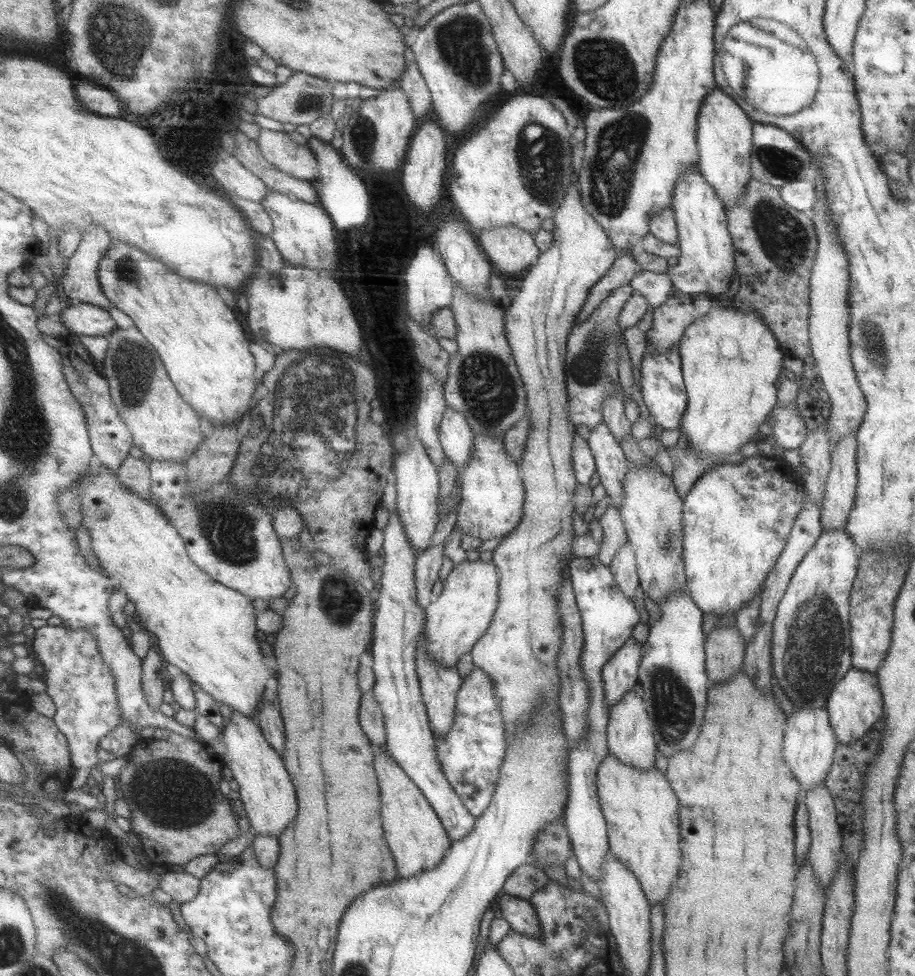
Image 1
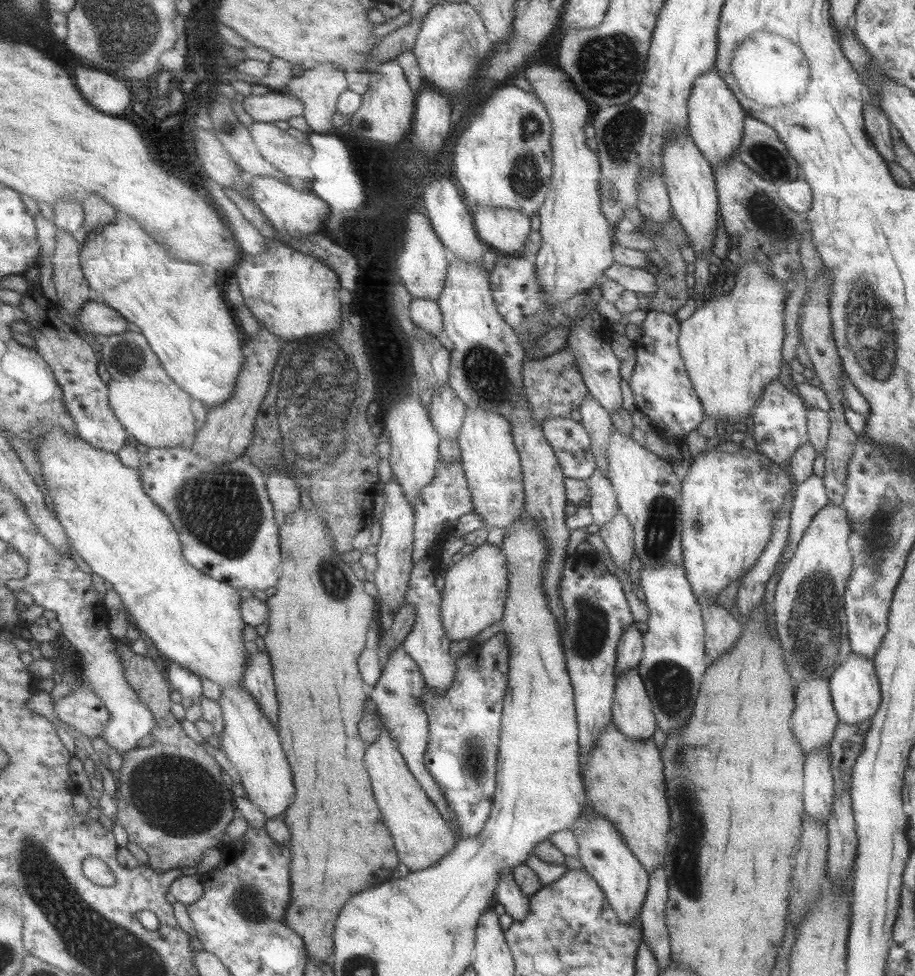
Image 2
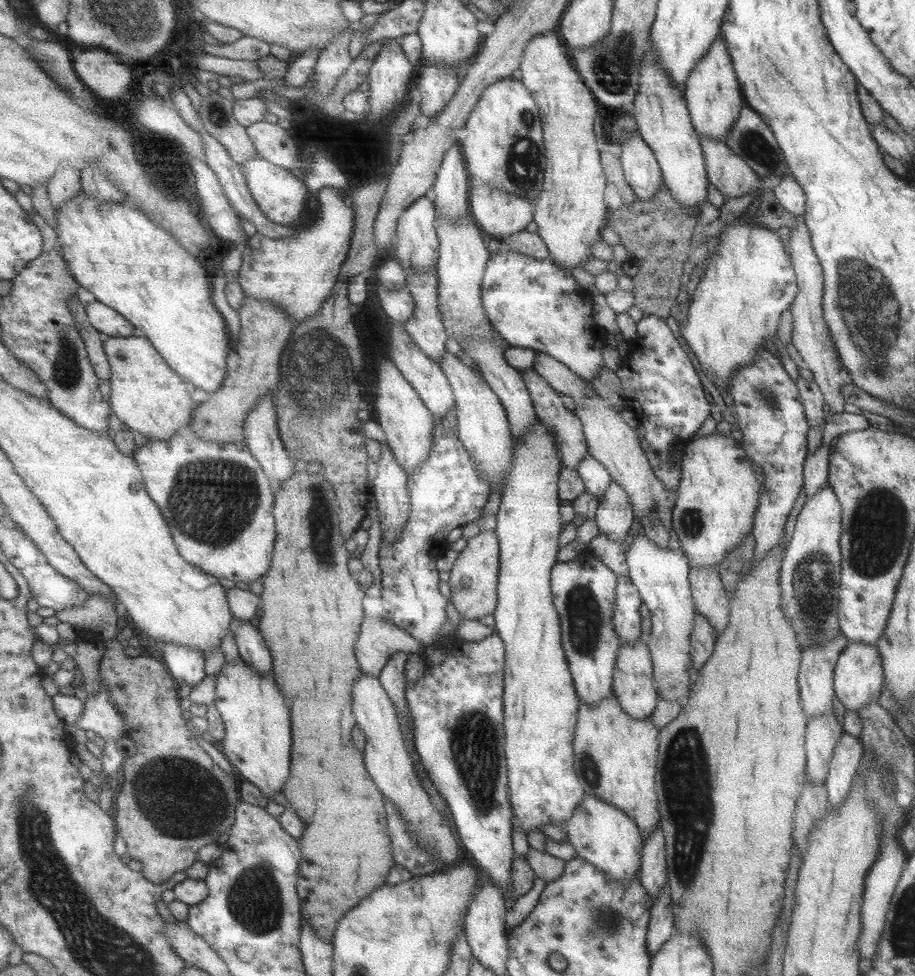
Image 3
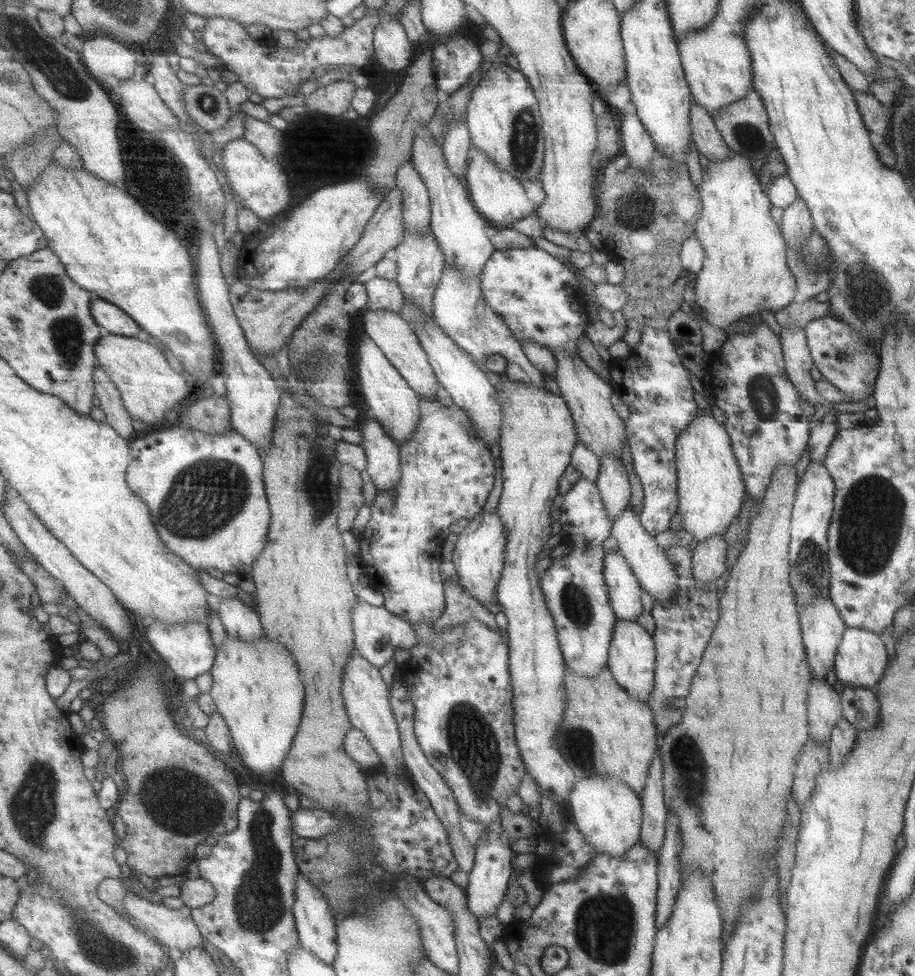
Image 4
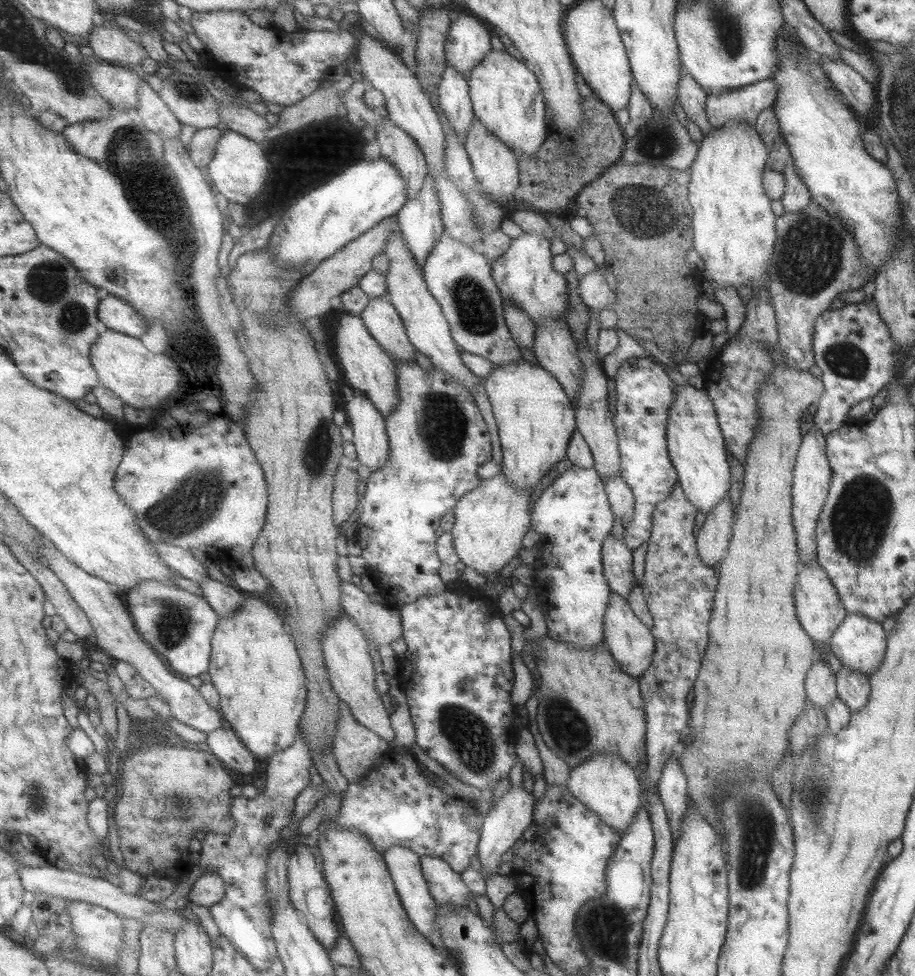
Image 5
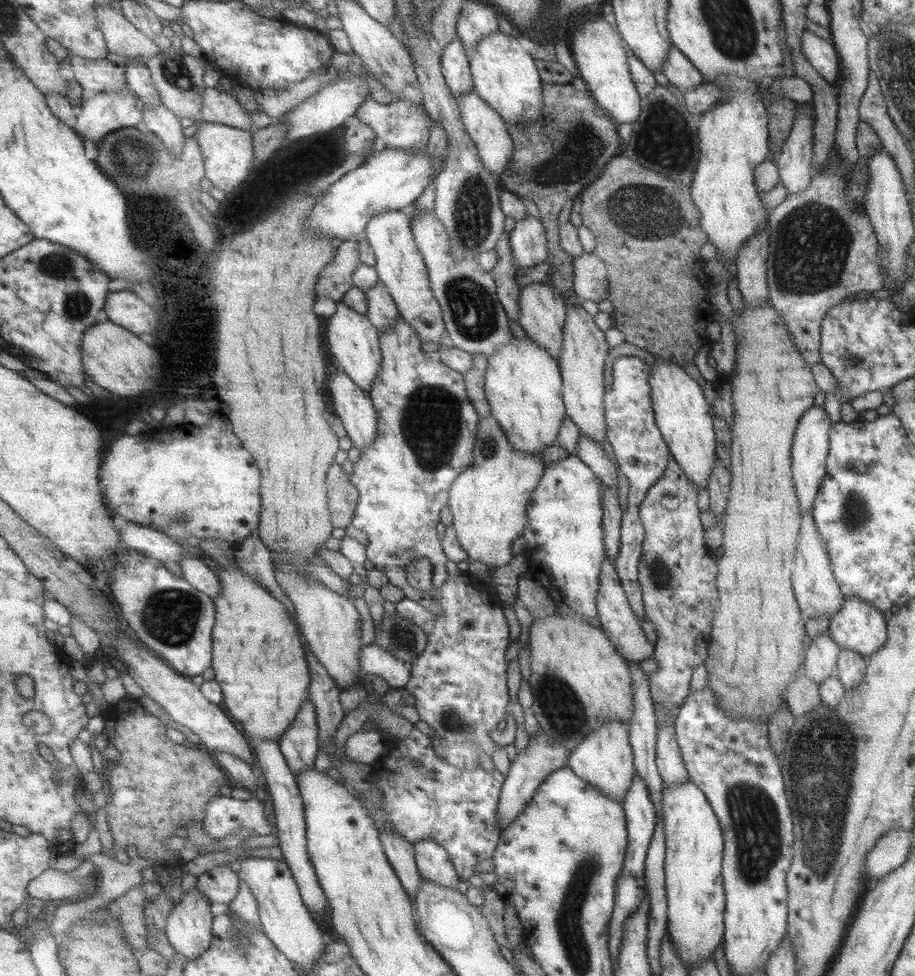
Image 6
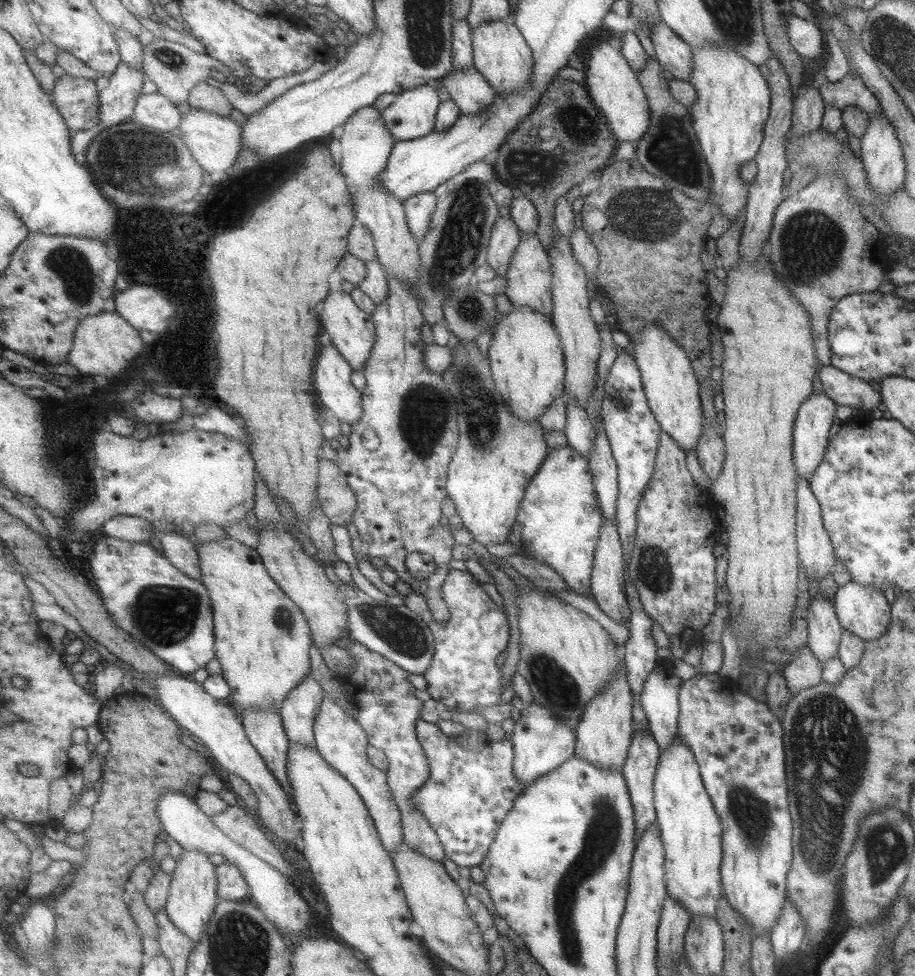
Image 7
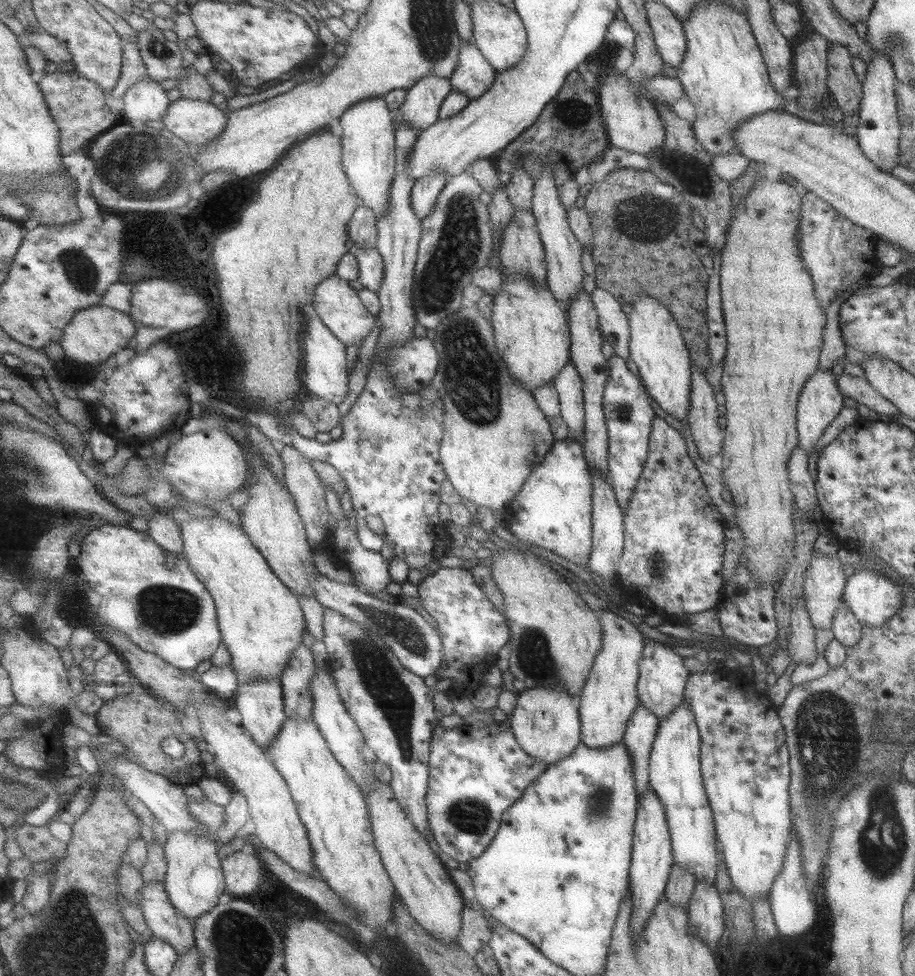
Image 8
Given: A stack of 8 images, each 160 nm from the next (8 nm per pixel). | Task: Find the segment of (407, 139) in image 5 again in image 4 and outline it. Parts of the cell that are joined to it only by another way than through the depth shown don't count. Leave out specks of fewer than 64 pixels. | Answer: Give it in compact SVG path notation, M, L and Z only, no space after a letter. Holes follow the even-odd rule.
M413 160L399 169L397 188L403 190L406 230L411 234L426 232L432 226L432 200L429 188L416 170Z

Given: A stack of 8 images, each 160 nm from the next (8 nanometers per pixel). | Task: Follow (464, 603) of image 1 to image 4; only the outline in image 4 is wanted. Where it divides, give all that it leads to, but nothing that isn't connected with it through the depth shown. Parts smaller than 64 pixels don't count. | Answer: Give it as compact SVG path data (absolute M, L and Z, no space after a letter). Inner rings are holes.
M496 509L493 513L482 511L468 520L469 524L458 536L451 560L458 575L458 582L479 602L496 602L497 584L505 562L507 530L503 527Z

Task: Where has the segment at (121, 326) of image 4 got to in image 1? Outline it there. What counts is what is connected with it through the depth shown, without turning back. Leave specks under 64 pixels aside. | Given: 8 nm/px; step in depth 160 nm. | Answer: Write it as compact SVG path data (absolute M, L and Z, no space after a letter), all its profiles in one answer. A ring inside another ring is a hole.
M73 302L59 314L59 321L69 333L81 336L110 336L117 330L117 322L111 318L108 310L87 304Z

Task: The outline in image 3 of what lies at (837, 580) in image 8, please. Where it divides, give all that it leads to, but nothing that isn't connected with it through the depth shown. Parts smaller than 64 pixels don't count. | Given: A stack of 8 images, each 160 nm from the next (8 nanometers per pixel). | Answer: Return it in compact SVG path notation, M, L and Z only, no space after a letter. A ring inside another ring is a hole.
M834 714L814 716L806 723L804 751L806 754L806 782L820 784L829 772L829 761L833 749L842 735Z

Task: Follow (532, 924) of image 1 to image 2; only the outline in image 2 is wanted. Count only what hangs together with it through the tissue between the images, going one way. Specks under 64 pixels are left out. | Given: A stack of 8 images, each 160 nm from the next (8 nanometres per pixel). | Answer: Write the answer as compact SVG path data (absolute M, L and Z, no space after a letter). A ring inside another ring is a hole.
M505 869L499 875L498 886L495 887L495 903L501 904L505 909L504 913L515 922L523 920L529 913L529 896L523 895L523 892L519 890L518 884L513 879L513 872L509 869Z

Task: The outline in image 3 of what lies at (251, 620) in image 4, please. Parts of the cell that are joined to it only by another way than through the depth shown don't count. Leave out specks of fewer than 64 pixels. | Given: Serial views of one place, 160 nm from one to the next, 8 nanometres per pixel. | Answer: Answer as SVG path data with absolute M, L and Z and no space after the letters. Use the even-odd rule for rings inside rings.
M245 620L236 622L234 631L240 658L261 675L274 673L274 656L259 627L257 629L249 620Z

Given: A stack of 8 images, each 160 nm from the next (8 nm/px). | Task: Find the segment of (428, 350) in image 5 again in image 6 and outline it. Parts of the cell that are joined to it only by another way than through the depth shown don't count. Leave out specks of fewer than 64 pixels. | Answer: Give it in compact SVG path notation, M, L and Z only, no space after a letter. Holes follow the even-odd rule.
M392 210L372 218L365 235L377 257L375 268L378 270L379 280L387 285L400 314L415 329L421 342L436 342L441 349L441 338L448 334L444 310L432 289L430 272L420 253L408 211Z

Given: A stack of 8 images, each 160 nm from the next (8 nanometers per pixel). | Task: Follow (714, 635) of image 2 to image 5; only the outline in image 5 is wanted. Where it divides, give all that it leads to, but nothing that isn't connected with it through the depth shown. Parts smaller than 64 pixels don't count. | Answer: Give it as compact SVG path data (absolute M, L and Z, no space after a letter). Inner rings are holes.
M726 494L706 515L697 534L697 554L701 562L713 566L726 555L733 520L730 500Z

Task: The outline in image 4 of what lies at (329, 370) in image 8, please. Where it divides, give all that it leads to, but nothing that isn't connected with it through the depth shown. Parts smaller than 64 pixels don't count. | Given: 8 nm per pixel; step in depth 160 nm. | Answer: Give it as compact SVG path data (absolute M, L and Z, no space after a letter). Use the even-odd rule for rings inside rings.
M372 416L365 419L358 424L365 439L363 448L367 452L367 471L371 481L380 492L398 488L403 476L400 446L387 435L379 421Z

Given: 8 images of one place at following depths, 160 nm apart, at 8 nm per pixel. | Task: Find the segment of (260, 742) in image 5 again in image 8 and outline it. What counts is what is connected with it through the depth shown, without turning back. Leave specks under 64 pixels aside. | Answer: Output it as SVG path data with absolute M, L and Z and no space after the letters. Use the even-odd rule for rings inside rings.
M214 513L209 517L191 516L188 522L181 524L181 530L185 541L185 558L210 590L218 606L223 642L233 657L230 666L239 675L239 684L243 686L257 679L281 679L298 646L303 644L305 630L308 630L306 612L300 598L275 574L262 551L254 545L242 526L233 526Z

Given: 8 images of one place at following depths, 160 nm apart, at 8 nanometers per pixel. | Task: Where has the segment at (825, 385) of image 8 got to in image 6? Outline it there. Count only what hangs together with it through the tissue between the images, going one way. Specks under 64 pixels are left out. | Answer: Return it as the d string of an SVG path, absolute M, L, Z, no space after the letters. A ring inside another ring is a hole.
M811 406L801 415L799 423L793 433L793 442L790 451L791 473L797 497L798 507L801 512L810 512L815 497L819 490L819 484L824 477L825 462L828 454L828 437L832 423L825 415L823 406Z

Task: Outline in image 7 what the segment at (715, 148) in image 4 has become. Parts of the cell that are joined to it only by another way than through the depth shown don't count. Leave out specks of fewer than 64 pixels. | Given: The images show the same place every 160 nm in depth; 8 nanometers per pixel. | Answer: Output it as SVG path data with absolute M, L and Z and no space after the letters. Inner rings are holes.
M660 20L650 33L655 58L663 70L671 73L674 79L689 80L692 61L691 48Z

